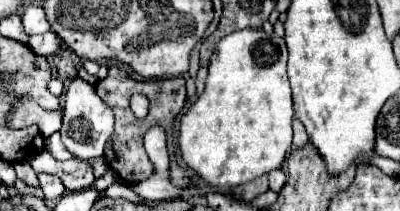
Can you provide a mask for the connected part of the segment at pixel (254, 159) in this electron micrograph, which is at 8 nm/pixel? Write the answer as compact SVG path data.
M251 28L227 34L211 56L205 92L181 116L181 158L217 192L247 184L281 168L293 138L291 118L293 102L283 38Z

